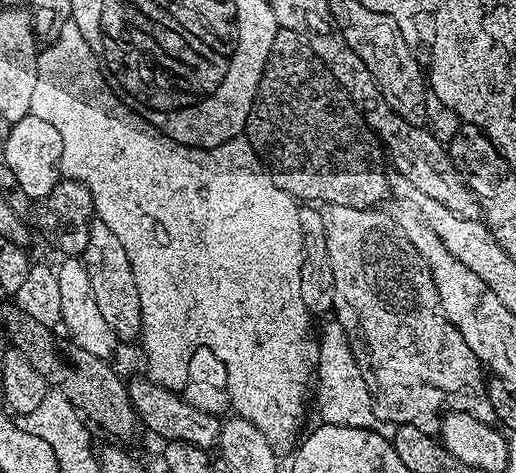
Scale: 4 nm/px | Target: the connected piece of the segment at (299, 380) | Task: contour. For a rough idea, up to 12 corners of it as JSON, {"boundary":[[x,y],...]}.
{"boundary":[[72,22],[30,115],[140,290],[149,379],[207,348],[286,444],[318,337],[299,201],[245,138],[177,144]]}

